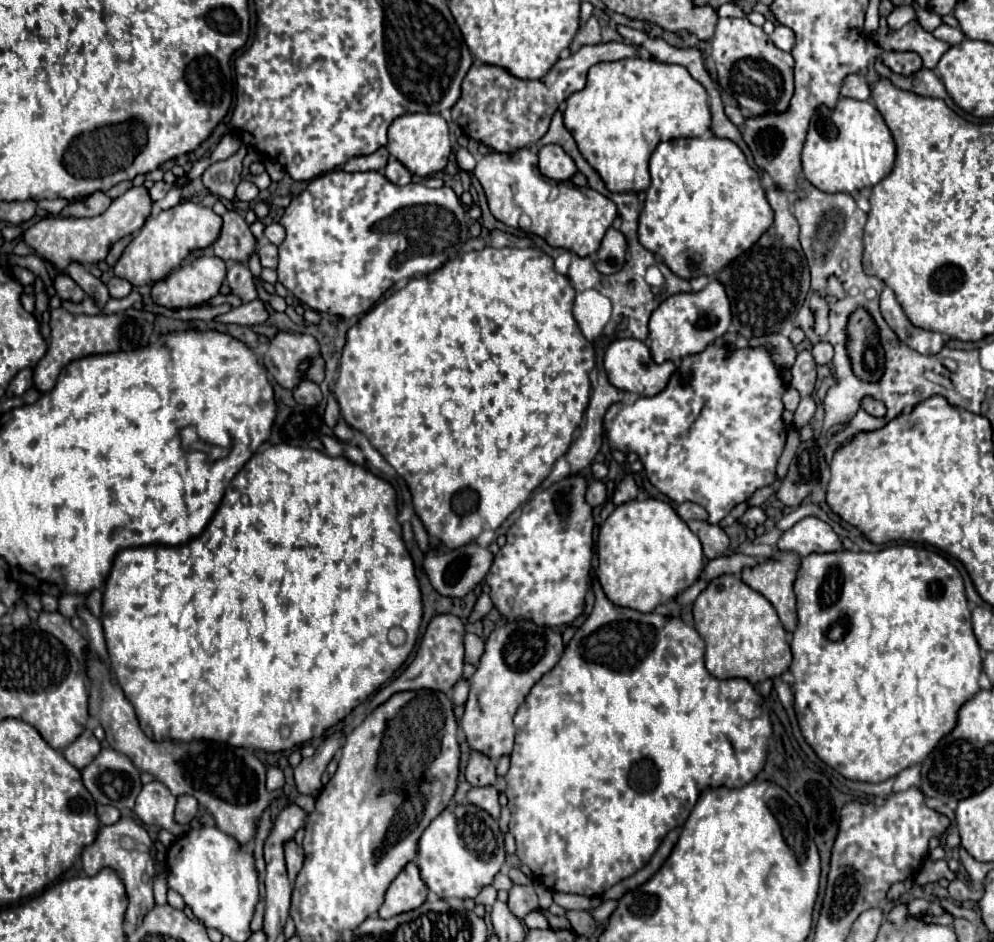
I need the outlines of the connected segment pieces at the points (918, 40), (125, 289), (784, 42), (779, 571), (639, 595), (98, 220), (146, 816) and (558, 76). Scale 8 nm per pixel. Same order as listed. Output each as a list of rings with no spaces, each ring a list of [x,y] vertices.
[[[917,21],[903,25],[897,33],[889,33],[887,29],[879,29],[875,35],[867,33],[869,39],[881,43],[885,49],[895,51],[915,51],[923,59],[923,67],[935,69],[941,55],[951,47],[947,41],[935,39],[929,31],[925,31]]]
[[[113,277],[109,283],[107,283],[107,289],[109,289],[109,295],[111,297],[127,297],[131,293],[131,283],[125,281],[125,279],[117,279]]]
[[[777,25],[775,31],[771,33],[771,41],[775,43],[775,47],[779,47],[781,51],[791,51],[793,43],[795,43],[795,35],[789,27],[785,25]]]
[[[779,553],[767,563],[751,569],[743,569],[743,583],[761,593],[777,611],[787,633],[795,631],[795,575],[799,569],[799,557],[795,553]]]
[[[659,499],[629,501],[607,517],[597,543],[597,577],[607,599],[619,607],[641,613],[671,603],[689,589],[703,571],[703,547],[687,523],[679,519],[669,503]]]
[[[133,187],[125,195],[113,199],[109,209],[103,215],[91,217],[91,219],[75,219],[75,217],[45,217],[39,223],[35,223],[31,229],[25,231],[23,241],[35,249],[37,255],[41,255],[45,261],[49,261],[57,271],[65,271],[71,263],[99,263],[105,261],[109,249],[119,239],[137,233],[147,213],[151,211],[153,201],[147,195],[145,187]]]
[[[151,781],[143,785],[133,813],[145,825],[159,825],[162,829],[169,829],[175,837],[181,837],[186,834],[185,826],[177,825],[173,819],[175,803],[177,797],[173,797],[163,783]]]
[[[599,43],[581,47],[569,59],[559,59],[545,77],[535,81],[523,81],[509,75],[501,67],[473,61],[469,73],[461,85],[461,97],[451,107],[451,121],[457,123],[463,133],[499,153],[517,153],[537,143],[549,129],[553,113],[573,93],[585,87],[585,77],[591,65],[601,61],[619,61],[633,57],[635,47],[629,43]]]

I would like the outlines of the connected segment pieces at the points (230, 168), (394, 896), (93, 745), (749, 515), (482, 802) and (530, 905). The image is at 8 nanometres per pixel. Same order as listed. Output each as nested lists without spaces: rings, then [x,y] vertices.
[[[243,144],[242,147],[231,155],[225,161],[217,161],[213,165],[209,165],[203,175],[201,181],[203,185],[217,197],[225,197],[225,199],[235,199],[235,187],[241,181],[241,163],[244,157],[253,150],[251,146]]]
[[[415,861],[407,863],[397,879],[391,883],[385,901],[379,909],[381,919],[389,919],[393,915],[413,911],[421,907],[427,899],[427,887],[419,877],[419,867]]]
[[[85,729],[67,749],[65,749],[65,759],[73,763],[77,769],[85,769],[101,751],[101,743],[93,735],[93,731]]]
[[[749,507],[749,509],[745,511],[743,519],[741,519],[741,523],[743,523],[745,527],[751,527],[751,529],[755,529],[757,525],[761,525],[763,521],[765,521],[765,511],[763,511],[761,507]]]
[[[471,787],[467,793],[467,803],[487,811],[493,819],[499,819],[499,793],[495,787]]]
[[[515,885],[511,891],[509,891],[509,911],[519,919],[523,921],[523,917],[533,911],[533,909],[539,909],[539,903],[537,903],[537,893],[533,885]]]

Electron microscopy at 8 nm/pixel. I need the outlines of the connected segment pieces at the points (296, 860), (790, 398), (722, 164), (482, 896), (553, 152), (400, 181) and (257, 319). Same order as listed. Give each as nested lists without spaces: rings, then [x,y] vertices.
[[[289,841],[285,845],[285,861],[287,861],[287,871],[289,871],[289,881],[293,883],[303,867],[303,859],[305,859],[305,853],[303,853],[303,847],[297,845],[295,841]]]
[[[787,387],[787,391],[783,393],[783,403],[785,403],[785,409],[795,411],[795,409],[797,409],[797,405],[799,405],[799,401],[801,401],[799,391],[797,391],[795,387]]]
[[[697,137],[659,143],[649,171],[651,185],[639,217],[639,243],[659,255],[681,279],[719,275],[773,223],[759,175],[729,139]]]
[[[491,885],[485,887],[485,889],[477,895],[477,899],[475,899],[475,903],[481,903],[481,905],[485,905],[485,907],[491,907],[495,901],[497,901],[497,891],[495,891]]]
[[[545,145],[539,149],[541,175],[555,181],[567,181],[577,171],[573,167],[573,159],[569,159],[569,155],[559,145]]]
[[[389,159],[387,167],[385,167],[385,177],[395,183],[395,185],[407,185],[411,181],[411,173],[407,171],[407,167],[403,167],[397,159]]]
[[[255,299],[252,302],[246,303],[246,305],[242,304],[238,308],[232,308],[228,313],[217,316],[215,321],[251,327],[264,323],[268,317],[269,312],[265,307],[265,303],[260,299]]]

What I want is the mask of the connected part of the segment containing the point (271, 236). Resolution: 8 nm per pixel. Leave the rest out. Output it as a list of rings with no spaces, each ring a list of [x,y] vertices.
[[[279,223],[267,225],[267,227],[265,227],[265,237],[267,237],[273,245],[281,245],[283,239],[285,239],[285,229],[283,229],[283,225],[279,225]]]

